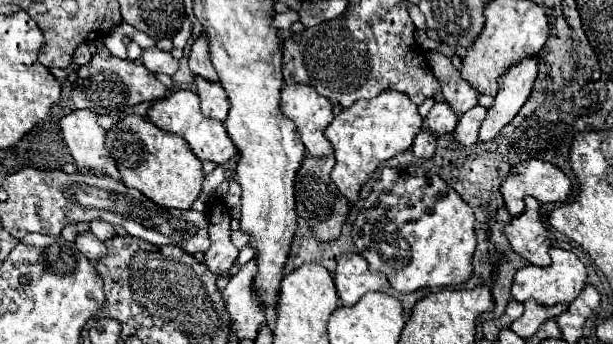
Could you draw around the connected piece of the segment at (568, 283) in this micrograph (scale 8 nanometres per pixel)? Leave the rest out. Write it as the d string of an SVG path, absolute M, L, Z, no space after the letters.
M549 248L549 256L551 256L551 266L547 268L539 268L539 266L525 266L521 270L517 270L515 280L513 280L513 298L517 302L525 302L529 298L539 300L545 306L553 306L557 302L573 302L579 292L583 290L583 284L587 284L587 270L583 266L583 262L567 250L561 248Z

